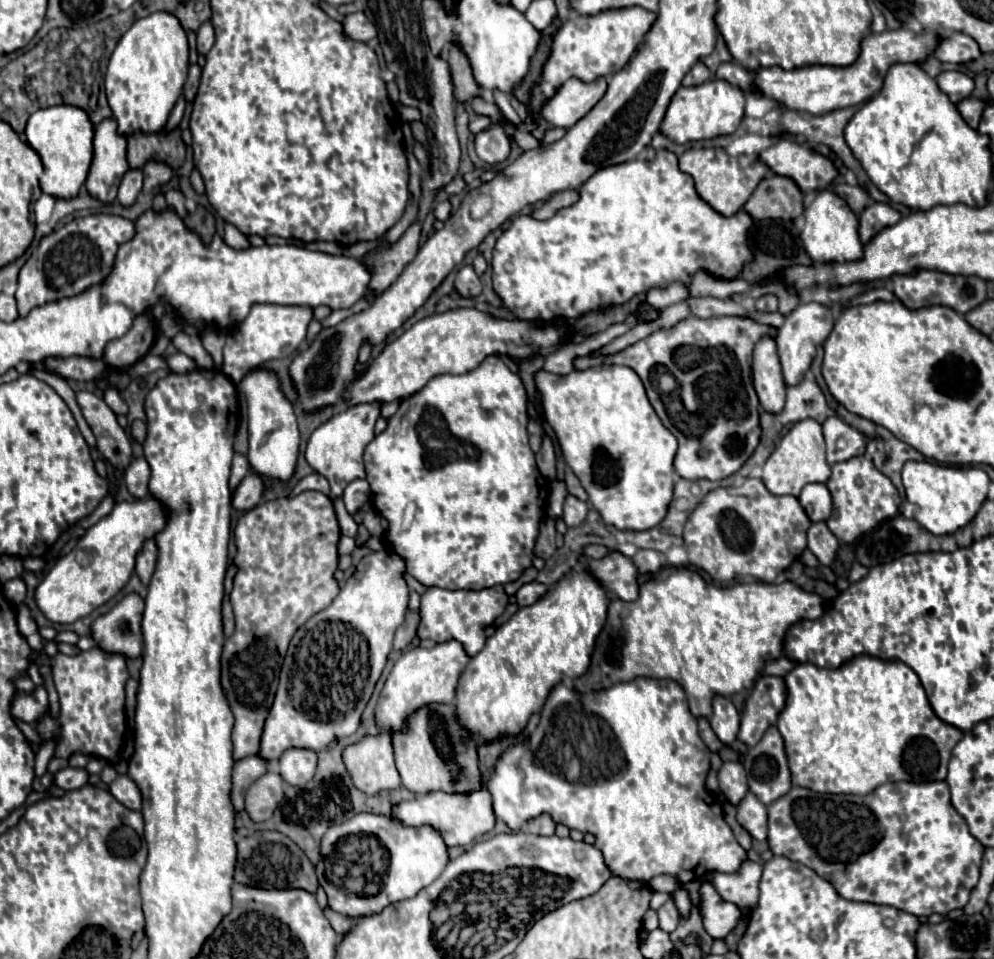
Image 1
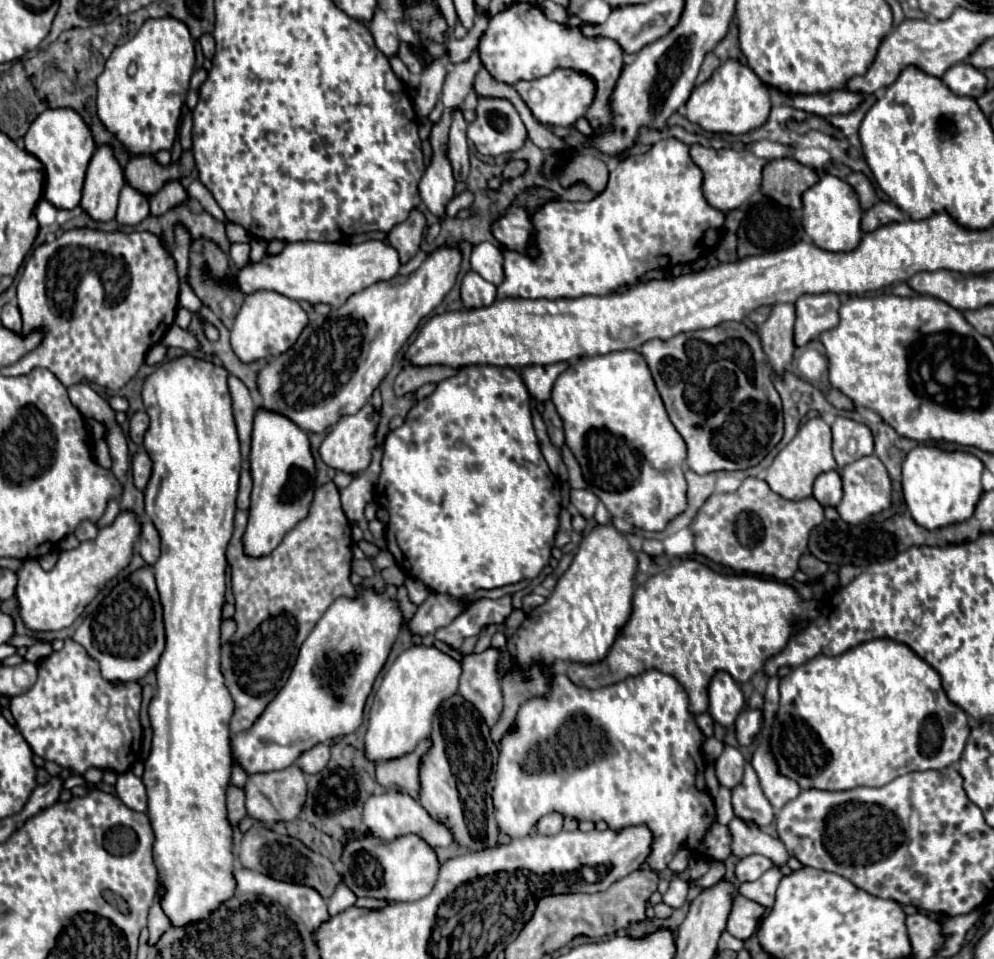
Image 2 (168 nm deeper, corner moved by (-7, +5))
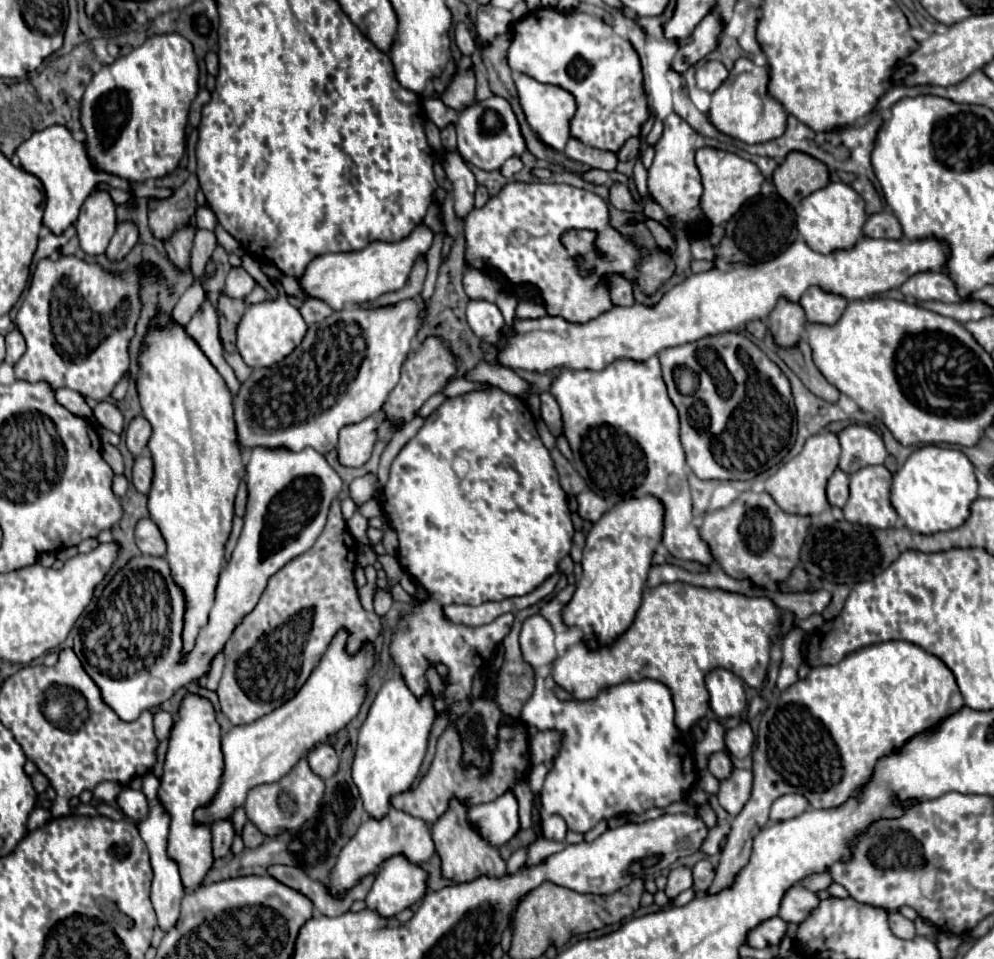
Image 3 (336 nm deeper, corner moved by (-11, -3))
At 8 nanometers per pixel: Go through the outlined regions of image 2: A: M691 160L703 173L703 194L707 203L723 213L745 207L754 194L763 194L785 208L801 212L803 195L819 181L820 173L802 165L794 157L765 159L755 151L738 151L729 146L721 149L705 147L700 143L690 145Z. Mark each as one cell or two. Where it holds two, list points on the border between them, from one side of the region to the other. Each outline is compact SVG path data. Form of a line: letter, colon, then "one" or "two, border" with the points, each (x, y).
A: two, border (769, 161), (761, 171), (759, 192)

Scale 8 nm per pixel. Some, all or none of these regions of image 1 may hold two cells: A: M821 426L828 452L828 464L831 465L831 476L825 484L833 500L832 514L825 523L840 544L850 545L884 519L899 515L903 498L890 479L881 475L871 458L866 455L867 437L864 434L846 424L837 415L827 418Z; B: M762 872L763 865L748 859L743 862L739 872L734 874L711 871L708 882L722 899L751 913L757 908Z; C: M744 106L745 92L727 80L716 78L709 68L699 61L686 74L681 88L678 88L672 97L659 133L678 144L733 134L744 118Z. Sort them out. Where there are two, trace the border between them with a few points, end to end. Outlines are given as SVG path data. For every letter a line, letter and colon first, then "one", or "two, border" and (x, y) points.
A: two, border (865, 455), (856, 455), (831, 465)
B: one
C: two, border (714, 76), (697, 85), (681, 86)

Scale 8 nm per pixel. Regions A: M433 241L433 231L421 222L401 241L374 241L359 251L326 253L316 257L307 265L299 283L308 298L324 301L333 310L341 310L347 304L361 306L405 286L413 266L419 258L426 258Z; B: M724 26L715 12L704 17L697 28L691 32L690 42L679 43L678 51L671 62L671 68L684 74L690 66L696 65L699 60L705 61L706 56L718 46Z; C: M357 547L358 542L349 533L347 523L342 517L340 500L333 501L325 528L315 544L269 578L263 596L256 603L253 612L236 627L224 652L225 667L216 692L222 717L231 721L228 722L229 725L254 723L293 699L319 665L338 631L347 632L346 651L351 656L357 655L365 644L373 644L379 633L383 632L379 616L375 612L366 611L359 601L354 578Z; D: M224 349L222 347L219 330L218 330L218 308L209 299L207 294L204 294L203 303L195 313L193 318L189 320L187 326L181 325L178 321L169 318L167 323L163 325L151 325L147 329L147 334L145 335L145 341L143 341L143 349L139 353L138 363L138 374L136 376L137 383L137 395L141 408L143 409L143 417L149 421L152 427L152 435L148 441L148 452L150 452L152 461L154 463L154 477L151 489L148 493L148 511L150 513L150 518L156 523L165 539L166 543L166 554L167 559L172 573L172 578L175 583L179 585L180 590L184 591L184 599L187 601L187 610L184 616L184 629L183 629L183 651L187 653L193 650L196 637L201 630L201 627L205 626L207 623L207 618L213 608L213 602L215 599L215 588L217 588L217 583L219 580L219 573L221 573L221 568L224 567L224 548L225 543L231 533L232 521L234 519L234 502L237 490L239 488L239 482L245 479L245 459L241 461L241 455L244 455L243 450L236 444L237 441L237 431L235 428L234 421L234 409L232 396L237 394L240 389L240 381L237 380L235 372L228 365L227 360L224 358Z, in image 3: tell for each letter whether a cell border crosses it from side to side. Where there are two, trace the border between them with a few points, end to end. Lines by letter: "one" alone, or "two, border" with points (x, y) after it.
A: one
B: one
C: one
D: two, border (186, 326), (186, 332), (222, 377), (232, 395)

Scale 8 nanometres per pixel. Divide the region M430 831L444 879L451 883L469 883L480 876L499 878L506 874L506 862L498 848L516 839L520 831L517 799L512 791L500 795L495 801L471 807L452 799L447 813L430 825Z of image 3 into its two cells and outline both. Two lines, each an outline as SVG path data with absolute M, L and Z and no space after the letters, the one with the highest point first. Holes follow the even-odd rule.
M508 791L495 801L468 807L467 821L487 843L502 847L520 831L517 799Z
M452 799L447 813L430 825L436 855L441 861L441 875L451 883L469 883L480 876L499 878L506 874L506 862L499 854L498 847L487 843L475 832L475 828L467 821L467 811L467 804Z

